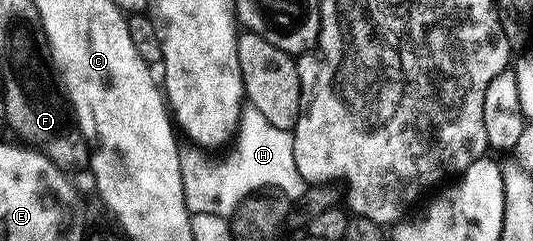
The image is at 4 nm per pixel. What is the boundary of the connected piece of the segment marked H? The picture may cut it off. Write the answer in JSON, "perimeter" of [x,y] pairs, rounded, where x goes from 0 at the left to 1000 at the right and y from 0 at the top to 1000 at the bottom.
{"perimeter":[[[475,444],[456,448],[443,523],[443,581],[439,622],[426,631],[422,656],[426,685],[413,701],[386,701],[371,685],[371,701],[349,701],[349,730],[341,739],[345,826],[349,859],[358,888],[396,884],[430,905],[432,888],[462,830],[463,817],[508,788],[520,793],[527,813],[546,826],[565,826],[578,755],[567,739],[555,693],[552,589],[546,556],[525,527],[510,527],[495,477]]]}

